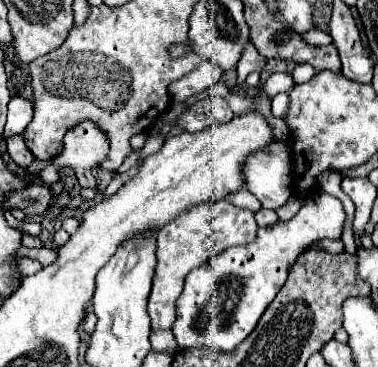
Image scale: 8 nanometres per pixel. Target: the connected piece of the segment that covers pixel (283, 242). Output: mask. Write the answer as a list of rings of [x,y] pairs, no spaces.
[[[318,191],[304,201],[294,219],[262,227],[256,241],[244,247],[230,247],[190,271],[182,295],[176,299],[176,321],[172,325],[178,345],[176,351],[192,347],[212,347],[218,351],[236,349],[252,333],[266,307],[286,283],[288,269],[296,257],[314,241],[340,239],[344,225],[346,213],[342,203]]]

